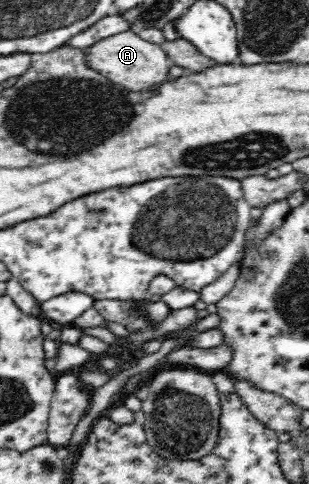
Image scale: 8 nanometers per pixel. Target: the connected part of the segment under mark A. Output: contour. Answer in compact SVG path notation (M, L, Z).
M126 30L82 48L82 52L84 52L86 66L98 71L100 75L108 77L110 81L124 85L130 91L142 91L142 89L150 89L152 85L158 85L166 79L166 73L170 69L169 57L160 47L161 44L147 42L138 34Z

